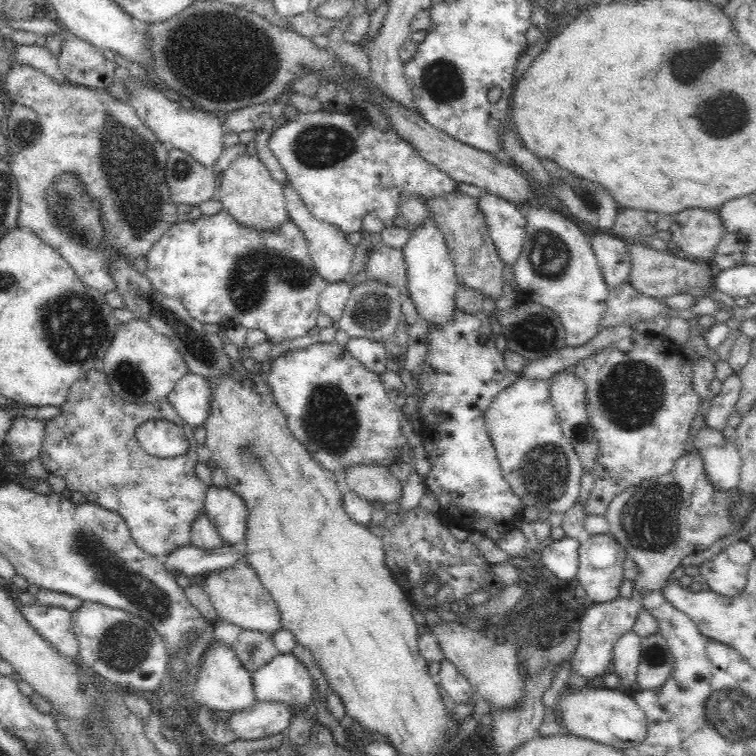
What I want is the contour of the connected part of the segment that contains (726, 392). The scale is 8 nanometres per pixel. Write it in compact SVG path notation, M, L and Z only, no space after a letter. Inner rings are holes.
M733 374L721 384L718 395L711 397L711 407L705 420L712 430L722 433L726 428L728 417L735 411L741 386L741 378Z

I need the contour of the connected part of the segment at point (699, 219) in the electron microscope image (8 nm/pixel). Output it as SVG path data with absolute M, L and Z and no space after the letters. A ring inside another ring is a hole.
M682 210L670 216L669 222L679 254L712 267L716 248L727 233L717 210Z

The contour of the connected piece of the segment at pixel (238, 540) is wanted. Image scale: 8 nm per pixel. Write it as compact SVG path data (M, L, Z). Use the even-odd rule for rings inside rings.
M208 487L204 511L226 543L243 545L247 529L248 509L243 498L226 487Z

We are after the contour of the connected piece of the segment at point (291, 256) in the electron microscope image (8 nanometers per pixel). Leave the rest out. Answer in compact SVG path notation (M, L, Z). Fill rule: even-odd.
M222 210L214 216L178 222L146 254L148 270L145 275L154 289L164 297L178 299L190 316L206 327L225 329L242 326L258 329L266 335L270 346L303 337L317 326L319 298L328 283L314 269L308 244L296 224L286 222L280 230L261 232L243 228Z

